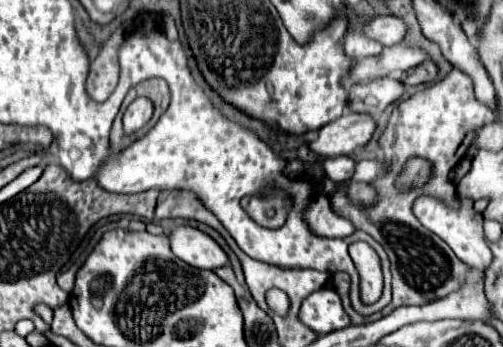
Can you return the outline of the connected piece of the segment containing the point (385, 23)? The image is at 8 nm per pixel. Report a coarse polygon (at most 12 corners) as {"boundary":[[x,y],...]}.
{"boundary":[[376,17],[368,35],[382,45],[402,43],[402,17]]}

